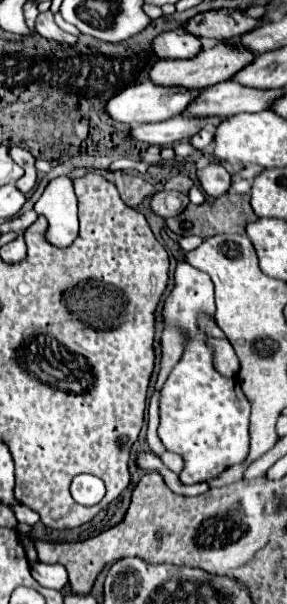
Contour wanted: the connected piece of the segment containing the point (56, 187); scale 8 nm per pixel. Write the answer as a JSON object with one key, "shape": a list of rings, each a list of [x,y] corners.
{"shape":[[[56,177],[48,183],[42,197],[34,205],[38,215],[44,215],[52,229],[52,245],[68,247],[78,235],[76,195],[70,177]]]}

